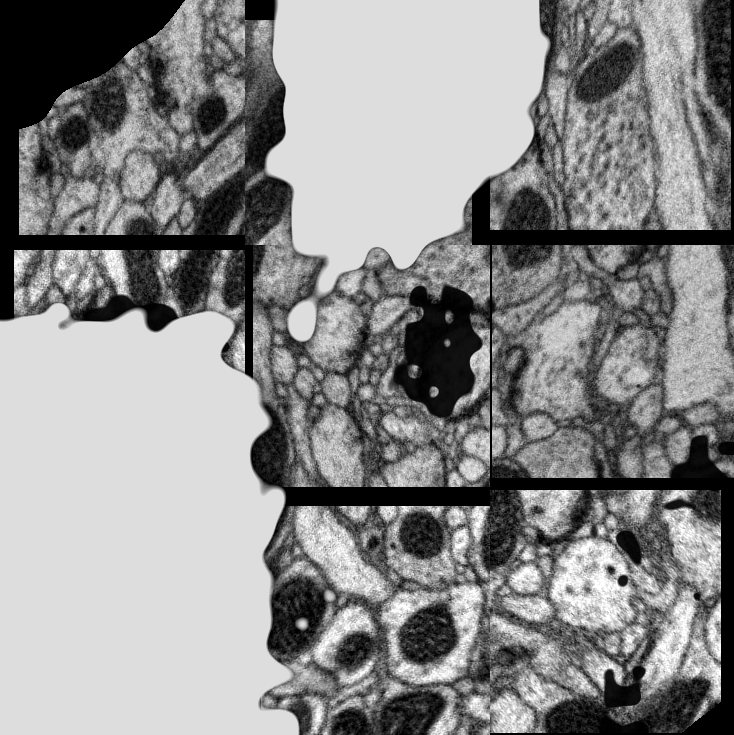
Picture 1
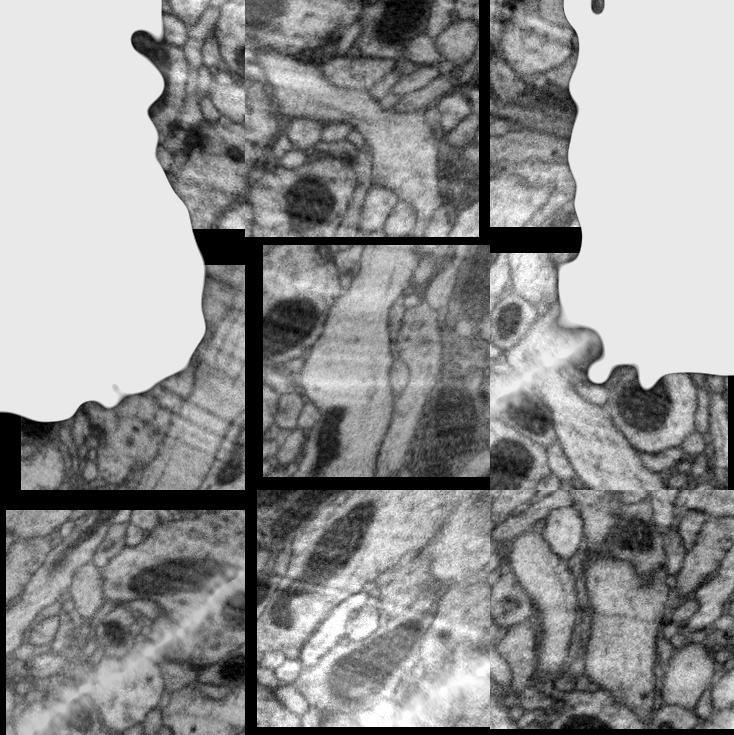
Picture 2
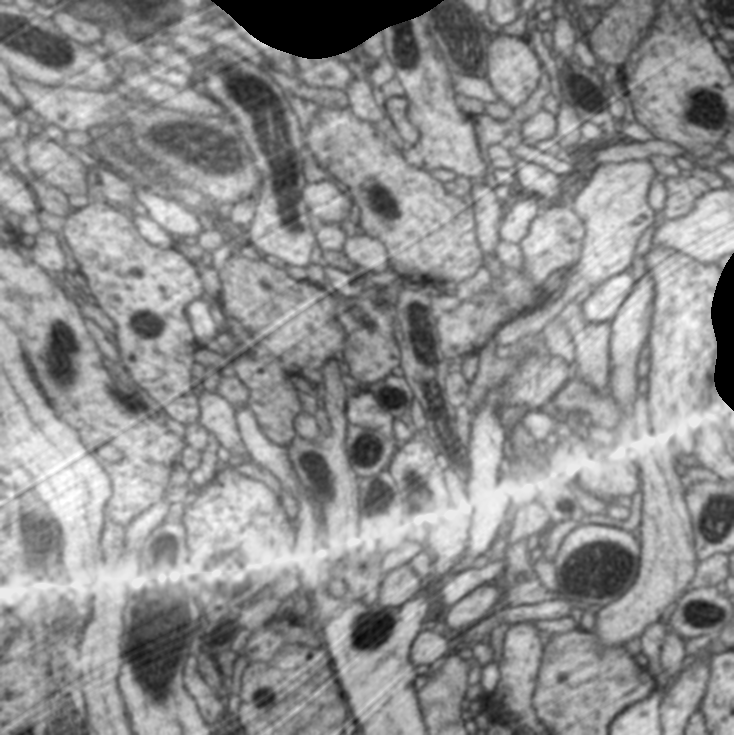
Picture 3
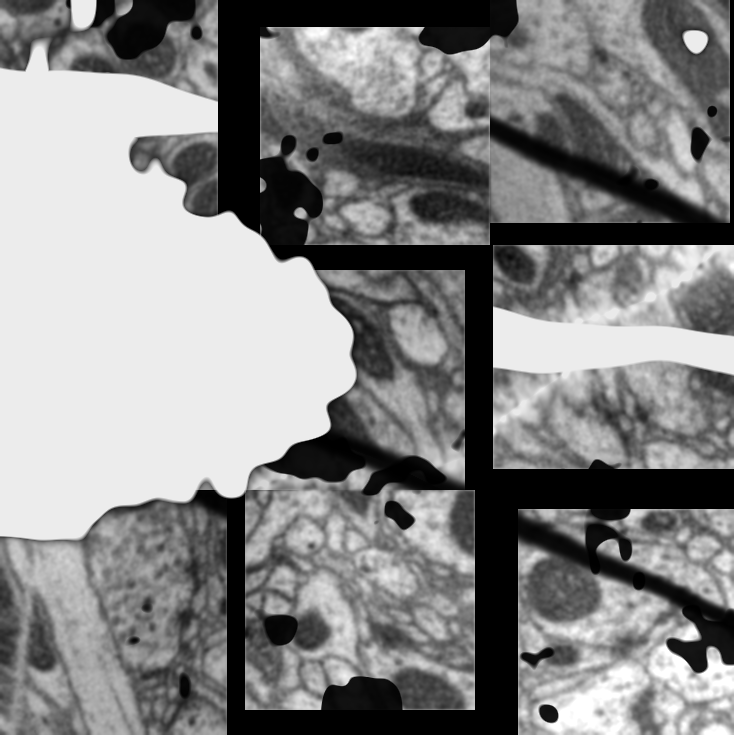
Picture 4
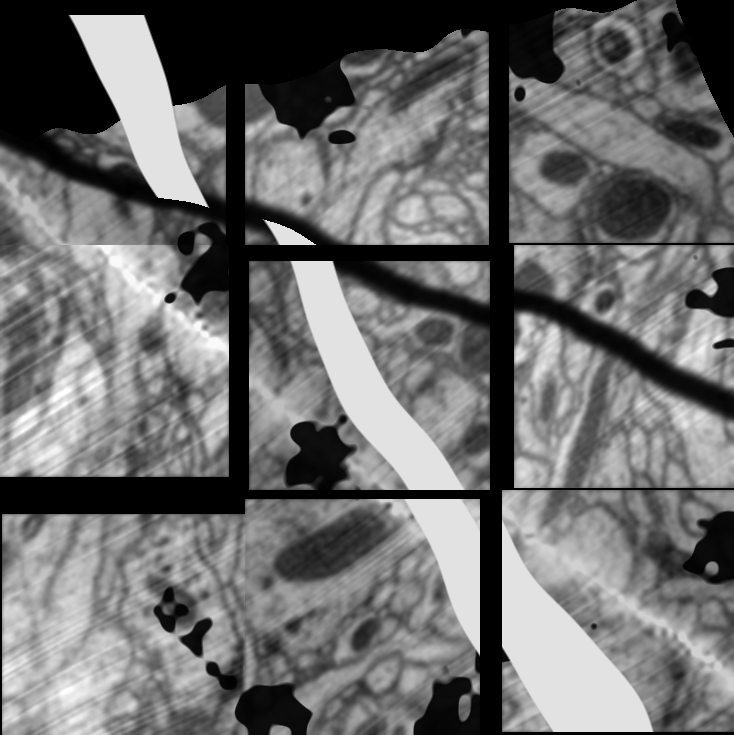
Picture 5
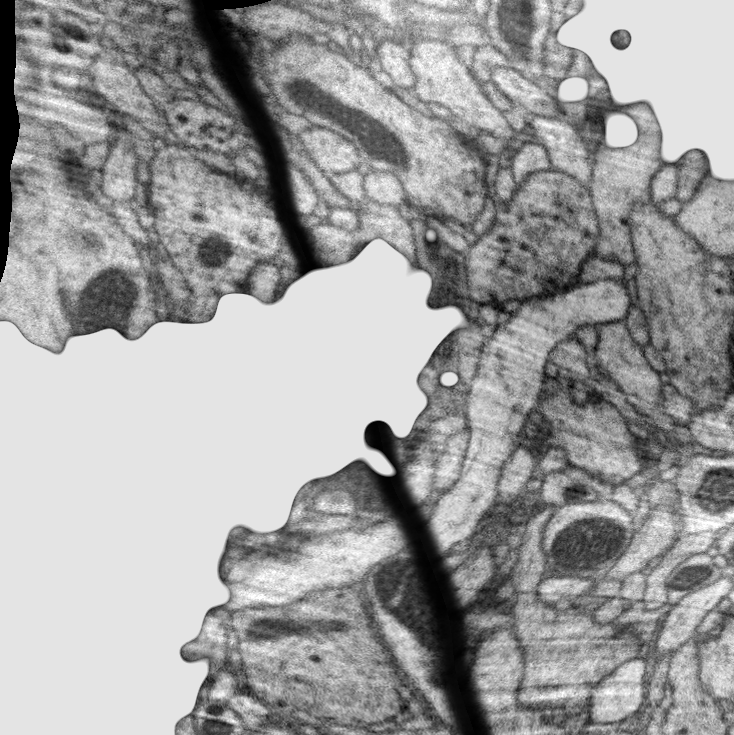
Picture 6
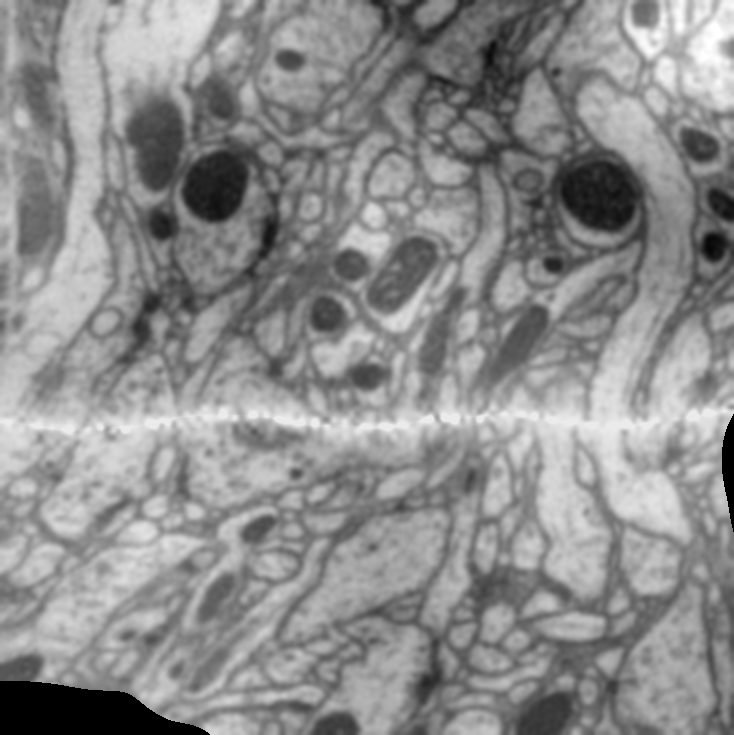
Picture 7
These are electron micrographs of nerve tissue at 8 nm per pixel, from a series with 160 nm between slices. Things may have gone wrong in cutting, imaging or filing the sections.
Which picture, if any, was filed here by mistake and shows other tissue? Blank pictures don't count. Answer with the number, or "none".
none

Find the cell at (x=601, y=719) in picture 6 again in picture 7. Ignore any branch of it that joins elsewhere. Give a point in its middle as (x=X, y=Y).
(x=647, y=17)

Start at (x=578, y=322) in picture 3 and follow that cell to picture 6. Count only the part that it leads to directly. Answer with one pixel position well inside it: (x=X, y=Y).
(x=626, y=363)

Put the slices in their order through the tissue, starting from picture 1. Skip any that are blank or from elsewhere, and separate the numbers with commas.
1, 4, 2, 5, 7, 3, 6

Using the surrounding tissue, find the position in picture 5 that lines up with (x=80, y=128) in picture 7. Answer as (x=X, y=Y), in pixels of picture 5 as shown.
(x=53, y=262)

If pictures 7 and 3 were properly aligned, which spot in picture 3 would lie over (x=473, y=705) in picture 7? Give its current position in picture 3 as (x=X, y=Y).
(x=513, y=96)

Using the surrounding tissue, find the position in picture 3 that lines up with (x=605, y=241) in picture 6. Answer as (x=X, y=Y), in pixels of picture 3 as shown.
(x=598, y=253)

